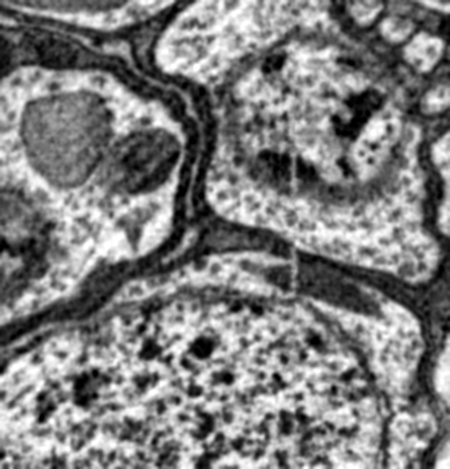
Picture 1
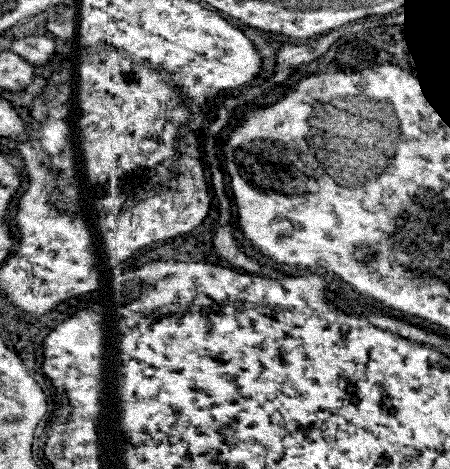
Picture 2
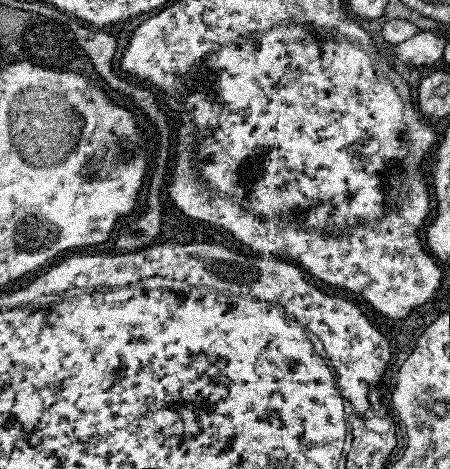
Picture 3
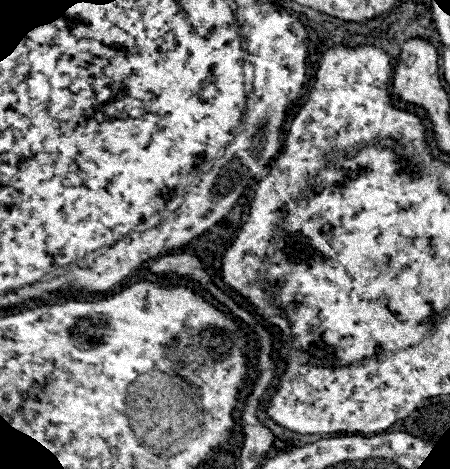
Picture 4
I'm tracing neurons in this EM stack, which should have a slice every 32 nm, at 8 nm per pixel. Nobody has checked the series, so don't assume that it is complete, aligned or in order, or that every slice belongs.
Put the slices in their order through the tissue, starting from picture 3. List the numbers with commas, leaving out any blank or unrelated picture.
3, 4, 2, 1

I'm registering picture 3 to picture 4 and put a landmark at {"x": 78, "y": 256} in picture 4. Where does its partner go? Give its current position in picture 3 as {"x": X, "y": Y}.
{"x": 71, "y": 301}

